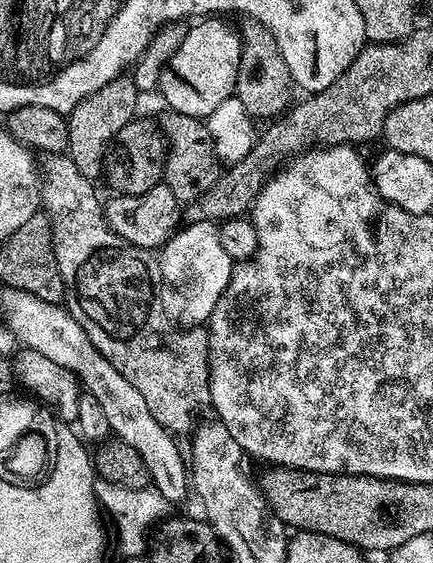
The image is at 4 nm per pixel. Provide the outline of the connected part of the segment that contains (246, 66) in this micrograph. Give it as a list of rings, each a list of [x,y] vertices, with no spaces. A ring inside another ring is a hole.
[[[244,17],[243,26],[238,27],[241,44],[241,64],[237,68],[237,84],[234,97],[245,104],[245,112],[249,112],[256,120],[275,120],[292,105],[291,90],[293,83],[291,73],[285,64],[285,56],[281,56],[281,48],[277,48],[277,40],[273,40],[273,32],[265,28],[255,18]]]

